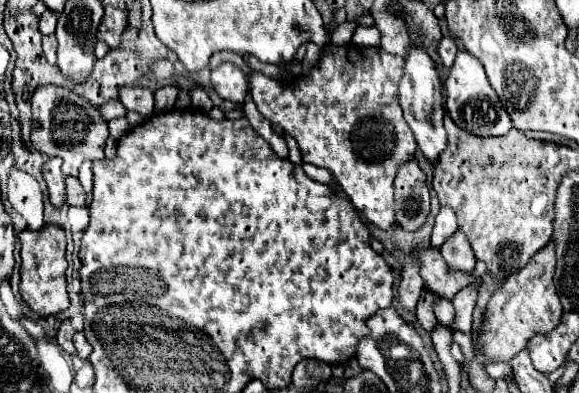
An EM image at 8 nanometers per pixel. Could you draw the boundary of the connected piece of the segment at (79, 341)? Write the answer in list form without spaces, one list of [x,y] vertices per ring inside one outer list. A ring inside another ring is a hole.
[[[76,332],[76,334],[74,334],[74,346],[76,346],[76,354],[78,354],[82,360],[86,360],[86,358],[92,354],[92,346],[88,344],[88,340],[84,338],[82,332]]]

